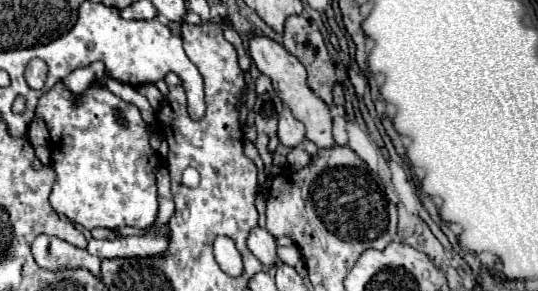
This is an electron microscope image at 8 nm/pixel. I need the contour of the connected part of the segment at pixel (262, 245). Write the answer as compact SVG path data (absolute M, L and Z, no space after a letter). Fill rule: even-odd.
M260 226L252 228L250 234L248 234L248 242L246 242L246 244L248 244L248 250L250 250L262 264L272 266L274 262L278 262L276 242L274 242L274 236L272 236L268 230L264 230L264 228L260 228Z

